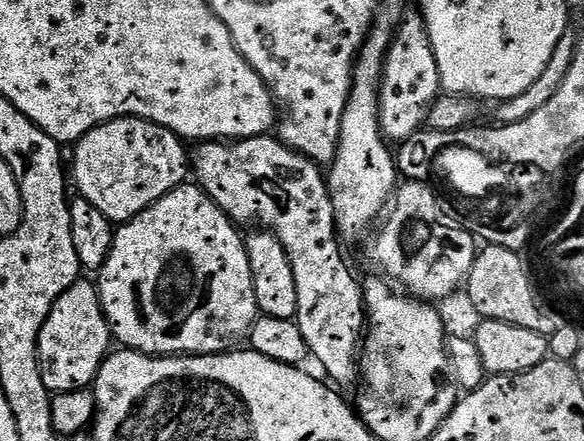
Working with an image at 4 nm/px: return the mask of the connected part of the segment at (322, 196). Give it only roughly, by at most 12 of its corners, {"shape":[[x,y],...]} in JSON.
{"shape":[[270,133],[202,141],[192,175],[278,236],[307,352],[355,382],[364,291],[319,164]]}

